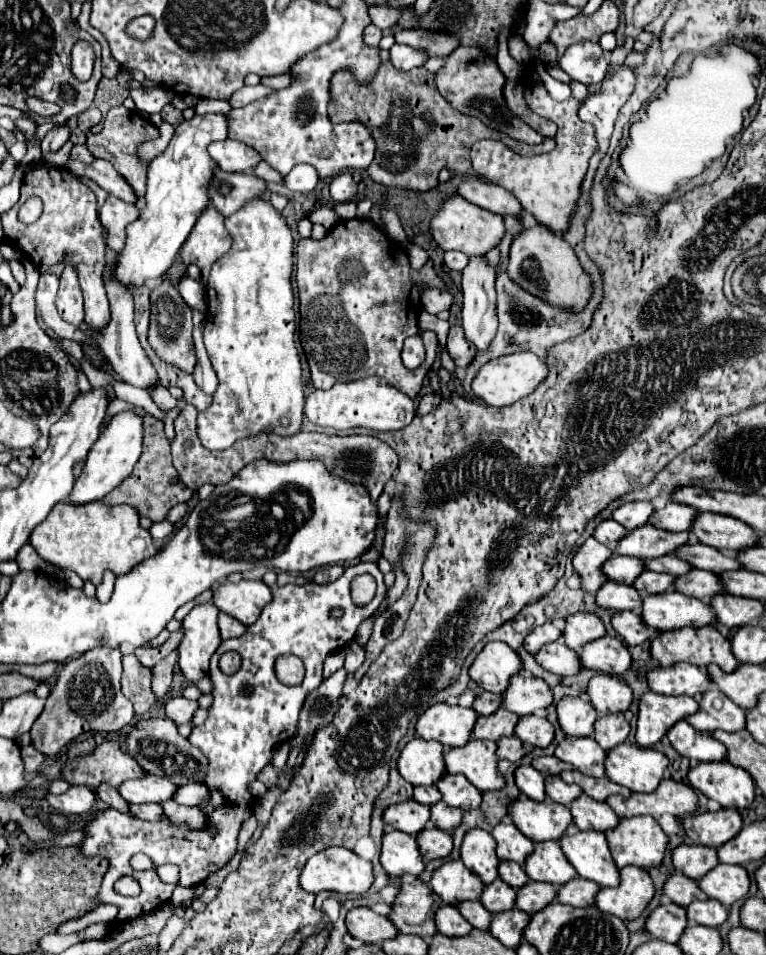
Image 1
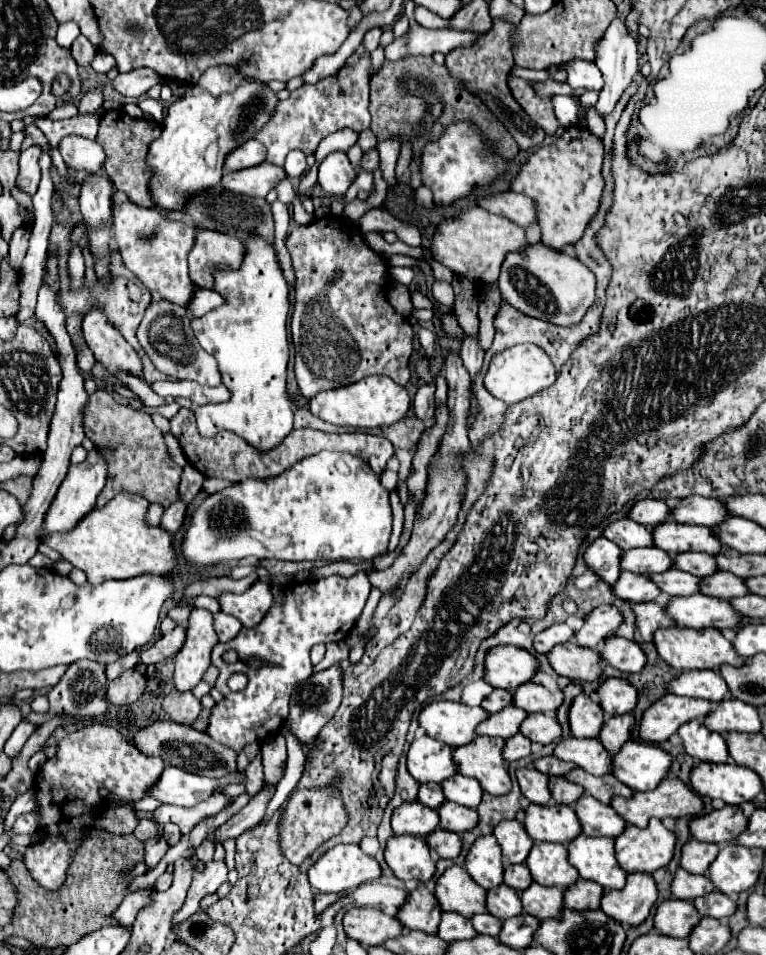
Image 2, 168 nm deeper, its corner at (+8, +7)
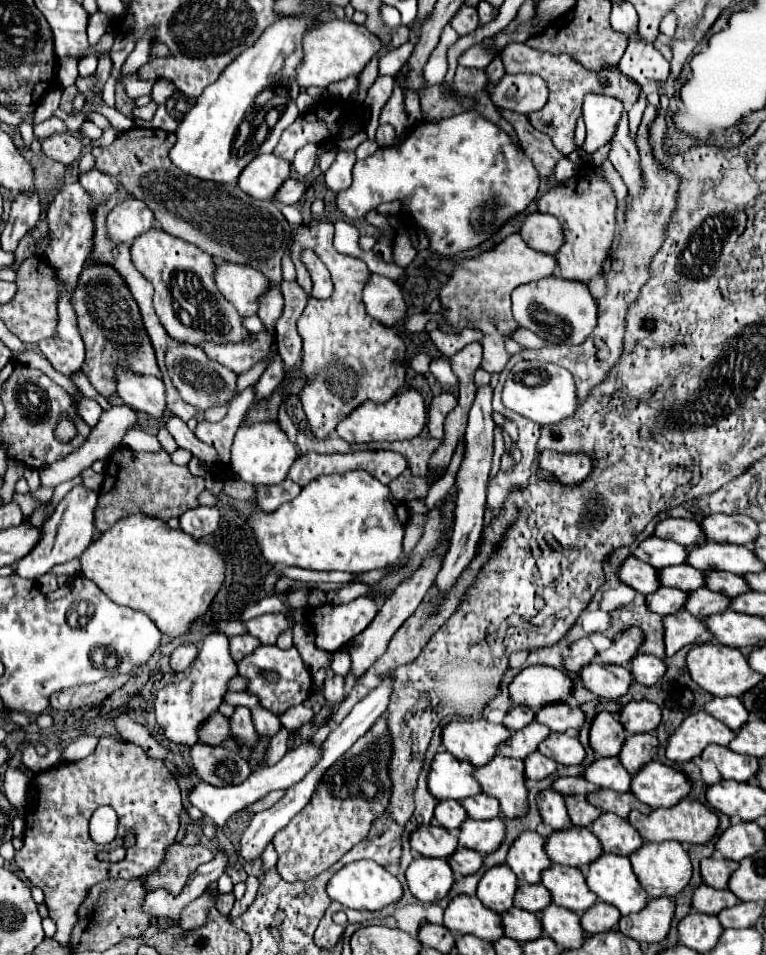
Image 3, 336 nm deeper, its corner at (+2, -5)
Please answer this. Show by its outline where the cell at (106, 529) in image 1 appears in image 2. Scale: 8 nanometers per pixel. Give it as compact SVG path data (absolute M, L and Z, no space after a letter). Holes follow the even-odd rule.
M121 492L107 506L89 512L89 518L71 530L69 534L51 534L45 544L51 546L71 562L81 568L89 582L101 584L107 580L127 580L143 574L163 574L173 576L177 572L179 560L173 552L173 536L161 526L149 526L145 520L149 502L139 494Z

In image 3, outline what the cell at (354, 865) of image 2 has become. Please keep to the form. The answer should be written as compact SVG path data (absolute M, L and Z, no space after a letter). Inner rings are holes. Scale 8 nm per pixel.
M357 860L357 862L345 864L335 874L335 878L329 880L327 894L329 894L329 898L333 898L335 902L343 904L345 908L353 908L353 910L381 910L383 906L387 906L391 902L397 902L401 898L401 894L403 894L403 888L401 888L399 880L395 876L391 876L377 862Z

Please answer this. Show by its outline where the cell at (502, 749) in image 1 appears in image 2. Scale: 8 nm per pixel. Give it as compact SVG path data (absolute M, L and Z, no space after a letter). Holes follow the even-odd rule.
M515 734L513 738L507 740L507 746L505 746L505 760L509 762L515 762L515 760L521 760L525 756L531 754L531 742L521 736L521 734Z

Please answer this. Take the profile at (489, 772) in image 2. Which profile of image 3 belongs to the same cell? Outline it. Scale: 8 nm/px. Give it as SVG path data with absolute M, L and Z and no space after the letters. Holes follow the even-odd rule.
M495 756L487 766L473 770L473 778L483 786L483 792L497 798L501 812L507 818L517 818L527 812L527 788L523 778L523 760Z

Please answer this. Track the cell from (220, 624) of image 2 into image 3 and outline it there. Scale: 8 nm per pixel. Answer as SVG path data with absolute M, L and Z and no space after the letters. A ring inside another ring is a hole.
M241 634L241 636L233 636L231 640L229 640L229 650L231 650L231 658L235 658L235 662L237 660L241 660L245 654L249 654L249 652L253 652L257 646L259 646L261 642L255 638L255 636L251 636L251 634Z

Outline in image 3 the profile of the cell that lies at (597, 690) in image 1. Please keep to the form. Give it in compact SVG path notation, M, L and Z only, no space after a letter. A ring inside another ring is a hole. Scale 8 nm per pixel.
M631 700L629 704L625 704L621 708L619 722L631 734L651 732L661 722L661 710L659 710L659 706L655 706L655 704L647 702L647 700L641 700L641 702Z

